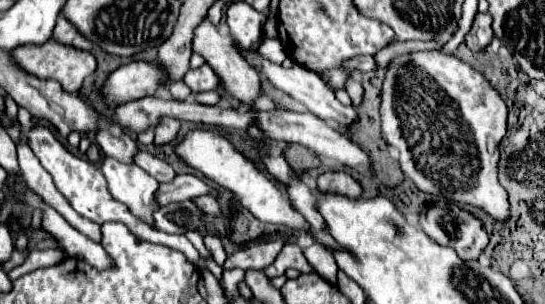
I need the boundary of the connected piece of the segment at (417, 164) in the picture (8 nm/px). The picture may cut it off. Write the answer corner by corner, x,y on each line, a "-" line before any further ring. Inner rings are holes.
439,51
393,59
381,93
381,131
397,149
407,179
423,193
483,209
501,223
509,219
509,197
497,181
497,147
507,131
507,107
471,65

